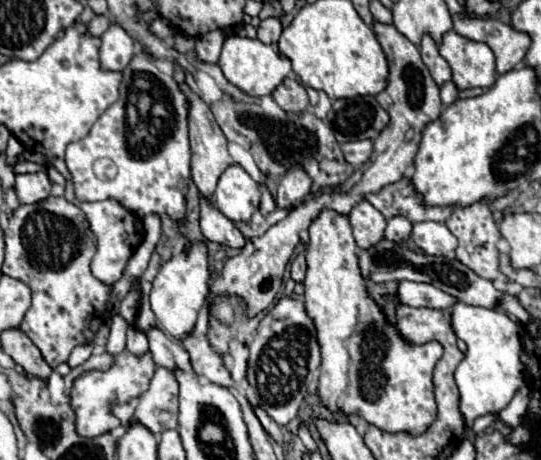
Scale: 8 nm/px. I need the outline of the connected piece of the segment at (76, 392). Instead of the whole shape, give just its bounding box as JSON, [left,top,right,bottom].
[70,350,154,438]

